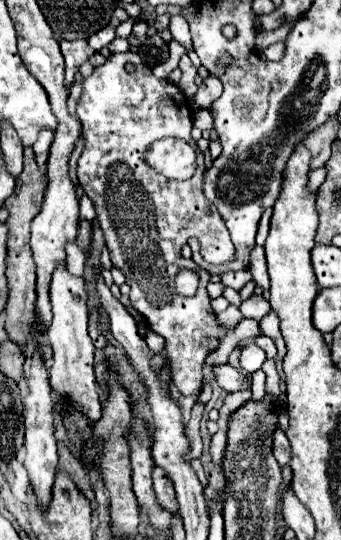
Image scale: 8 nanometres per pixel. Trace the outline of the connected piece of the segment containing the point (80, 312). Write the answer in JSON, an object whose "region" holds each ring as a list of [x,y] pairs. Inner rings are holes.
{"region":[[[58,266],[54,270],[50,282],[50,300],[52,300],[52,322],[48,326],[48,338],[54,350],[54,364],[50,368],[50,384],[56,394],[66,396],[72,406],[76,406],[92,426],[100,420],[100,400],[98,386],[94,380],[94,344],[88,336],[88,306],[86,306],[86,290],[84,280],[72,276],[66,266]]]}

